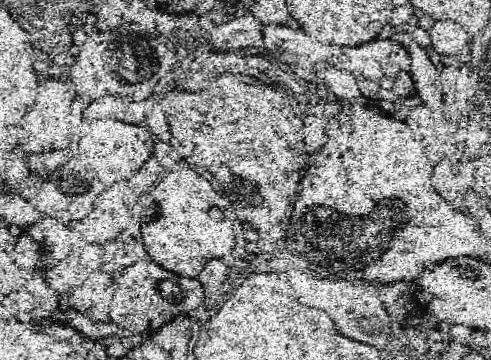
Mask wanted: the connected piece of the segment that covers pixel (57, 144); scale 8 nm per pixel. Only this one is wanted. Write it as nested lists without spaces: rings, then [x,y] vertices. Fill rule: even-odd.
[[[46,79],[40,87],[34,107],[20,119],[20,125],[24,129],[24,137],[20,139],[22,153],[64,149],[68,139],[68,129],[70,129],[70,107],[72,107],[72,97],[66,85],[58,79]]]

